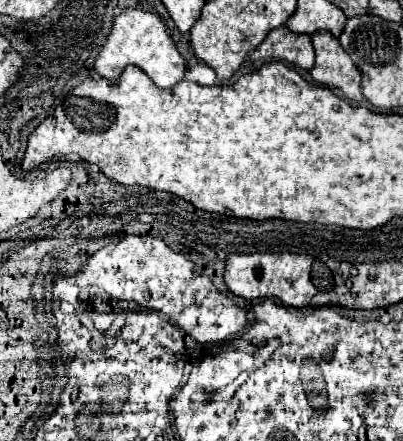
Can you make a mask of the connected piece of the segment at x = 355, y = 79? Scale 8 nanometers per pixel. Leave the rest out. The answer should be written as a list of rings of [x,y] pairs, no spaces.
[[[318,31],[312,35],[312,43],[316,49],[316,63],[310,69],[312,79],[330,89],[340,89],[348,99],[360,103],[364,99],[360,91],[360,71],[354,61],[350,61],[350,55],[344,53],[340,41],[326,31]]]

